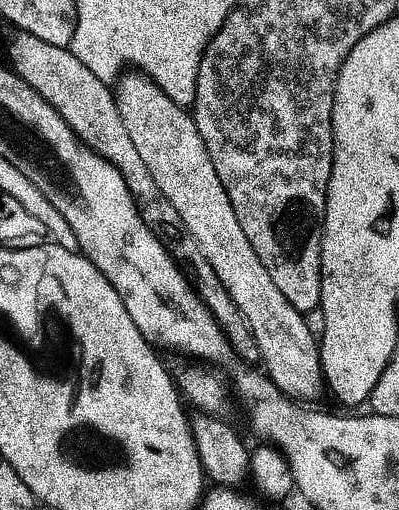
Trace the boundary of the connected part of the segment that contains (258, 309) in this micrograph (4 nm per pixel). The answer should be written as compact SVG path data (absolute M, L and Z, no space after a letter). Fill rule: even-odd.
M141 74L133 75L123 75L116 84L116 99L118 101L118 109L120 110L120 118L124 118L124 126L128 129L128 135L132 137L132 143L136 145L136 151L140 153L140 159L144 161L144 166L148 166L148 174L152 174L152 178L156 178L156 186L162 191L162 199L166 201L172 212L174 208L175 214L182 219L183 226L190 231L191 238L195 240L193 243L196 245L200 256L207 260L212 266L212 270L216 270L216 278L220 278L220 282L224 282L224 290L228 290L228 294L232 294L232 302L236 302L236 306L240 308L240 314L244 314L244 318L256 338L256 346L260 346L260 354L262 355L261 367L264 369L266 376L269 377L270 382L278 388L279 393L295 402L308 402L306 400L316 399L321 392L324 392L324 381L322 378L320 340L316 335L315 329L313 332L310 329L309 322L306 321L309 319L303 313L298 312L296 306L292 306L292 302L288 302L288 298L284 298L284 294L280 294L280 289L276 287L276 282L272 282L272 274L268 274L268 270L264 270L264 262L260 262L256 250L252 250L252 242L248 242L248 234L244 234L244 226L240 226L240 218L236 218L236 210L232 206L232 202L220 182L220 174L216 174L216 166L212 166L212 158L208 154L208 146L204 146L204 138L200 138L200 130L196 126L193 115L187 109L180 107L176 102L172 102L172 98L168 98L168 94L164 94L164 90L160 90L160 86L156 86L149 76Z

